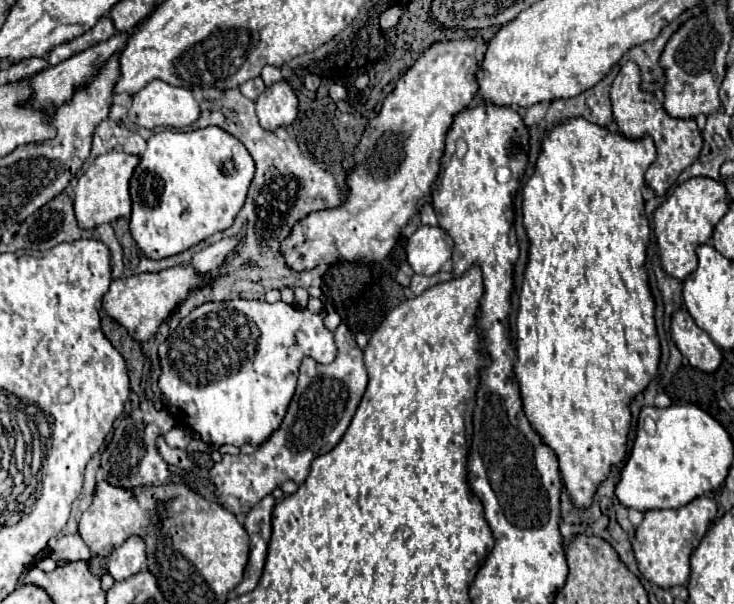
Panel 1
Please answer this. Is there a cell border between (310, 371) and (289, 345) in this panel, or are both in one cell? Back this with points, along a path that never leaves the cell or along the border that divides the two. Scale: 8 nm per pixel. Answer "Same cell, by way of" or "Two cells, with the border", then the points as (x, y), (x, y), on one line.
Two cells, with the border (283, 419), (295, 395), (301, 362), (306, 357), (311, 357), (314, 361), (321, 364), (330, 364), (335, 360), (337, 347), (334, 341), (334, 333)

